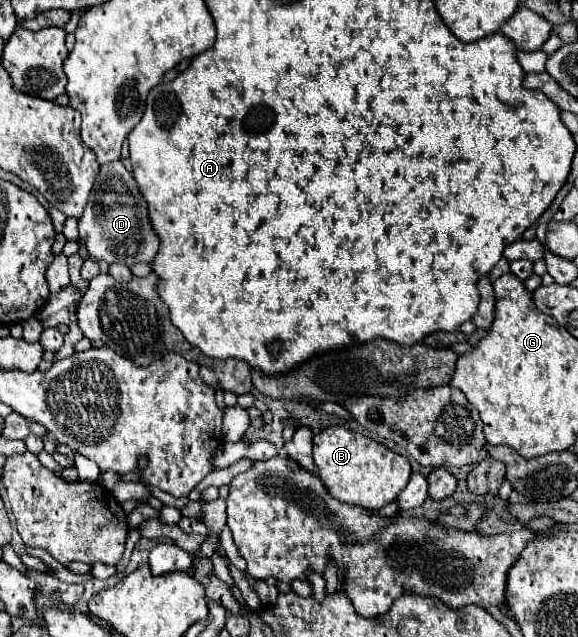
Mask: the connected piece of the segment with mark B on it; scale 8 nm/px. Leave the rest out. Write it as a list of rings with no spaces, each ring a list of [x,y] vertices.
[[[342,426],[324,428],[314,436],[314,462],[318,466],[318,476],[336,500],[362,506],[364,510],[376,510],[394,502],[412,474],[406,456],[400,456],[384,444]]]

